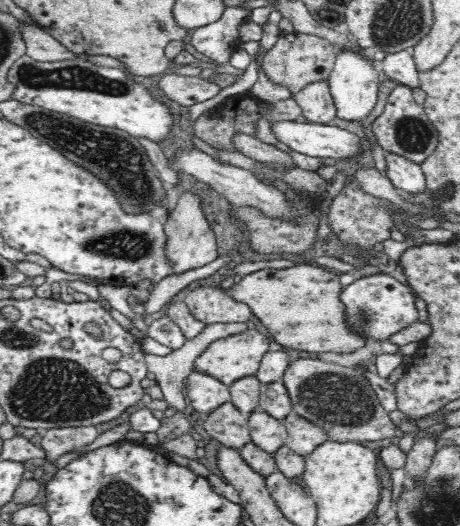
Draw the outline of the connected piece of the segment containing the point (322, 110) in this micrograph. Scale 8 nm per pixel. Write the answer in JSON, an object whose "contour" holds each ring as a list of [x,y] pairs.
{"contour":[[[320,79],[304,85],[300,91],[294,93],[293,98],[302,108],[304,117],[312,123],[326,124],[337,116],[328,79]]]}

